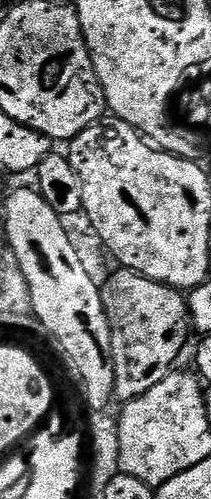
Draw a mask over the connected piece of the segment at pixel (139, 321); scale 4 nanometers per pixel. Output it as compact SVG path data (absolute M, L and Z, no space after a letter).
M117 269L101 287L101 301L111 333L113 390L118 400L135 399L174 370L173 362L185 347L185 334L191 331L186 296L166 283Z

